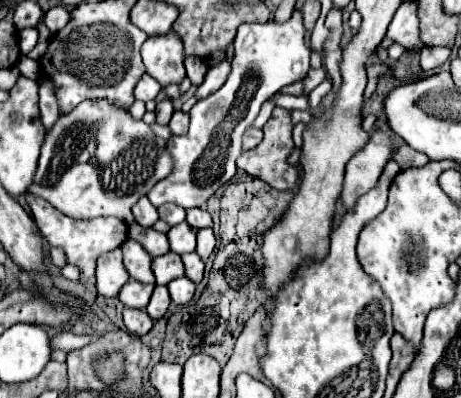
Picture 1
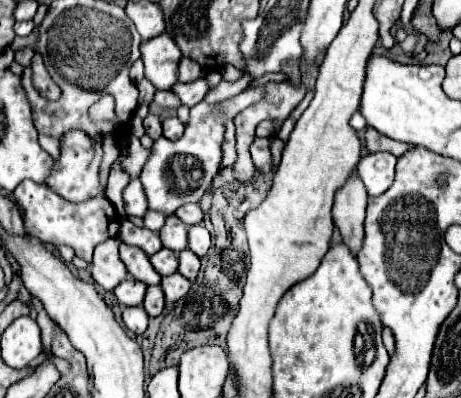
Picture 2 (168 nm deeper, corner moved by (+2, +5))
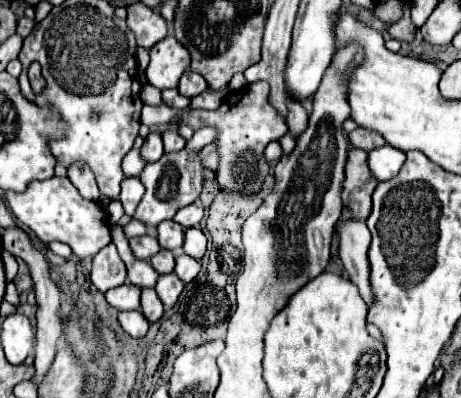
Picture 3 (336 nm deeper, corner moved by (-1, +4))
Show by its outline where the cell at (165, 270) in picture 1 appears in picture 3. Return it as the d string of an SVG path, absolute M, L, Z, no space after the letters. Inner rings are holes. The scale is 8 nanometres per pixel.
M161 249L157 255L151 257L151 265L155 267L157 273L173 273L173 269L175 269L175 255L173 255L173 251Z

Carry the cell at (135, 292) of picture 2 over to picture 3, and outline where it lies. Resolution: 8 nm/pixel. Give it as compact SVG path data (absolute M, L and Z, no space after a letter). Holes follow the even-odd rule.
M123 283L121 287L109 289L105 293L105 299L111 307L115 307L117 311L133 311L139 309L139 297L141 297L141 289L131 285L131 283Z

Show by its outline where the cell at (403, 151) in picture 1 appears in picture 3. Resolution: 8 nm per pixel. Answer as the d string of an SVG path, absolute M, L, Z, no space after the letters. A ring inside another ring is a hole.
M357 127L355 131L349 133L349 141L353 147L359 147L359 149L377 149L377 147L383 147L387 141L375 133L375 131L369 131L369 129L363 129L363 127Z

